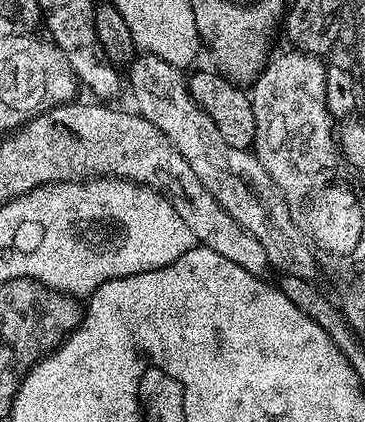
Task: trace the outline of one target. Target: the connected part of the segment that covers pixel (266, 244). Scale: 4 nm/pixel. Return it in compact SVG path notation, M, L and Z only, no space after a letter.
M140 53L131 61L125 78L135 97L134 109L137 113L149 120L149 124L165 132L169 144L173 144L173 148L185 156L197 180L201 180L201 184L213 192L213 200L217 200L217 204L221 204L221 208L225 208L225 212L229 212L229 216L233 216L233 220L237 220L237 224L241 224L249 236L257 236L261 248L265 248L268 263L284 274L314 279L317 263L312 245L293 220L269 172L265 172L251 150L225 144L225 136L217 132L215 121L201 109L197 100L193 100L184 71L169 64L169 60L161 60L161 56Z

